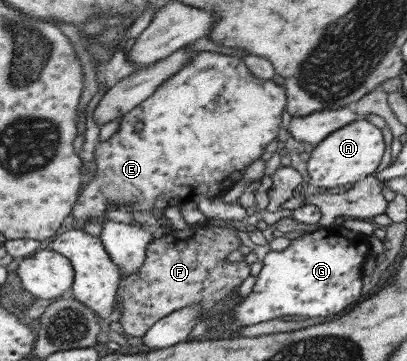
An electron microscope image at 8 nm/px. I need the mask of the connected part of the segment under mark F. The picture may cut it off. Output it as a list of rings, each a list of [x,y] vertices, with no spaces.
[[[205,222],[190,224],[183,230],[171,230],[146,246],[145,256],[137,272],[119,277],[119,287],[115,298],[119,301],[119,315],[115,320],[120,323],[121,331],[132,337],[141,337],[154,322],[169,313],[187,305],[199,305],[202,318],[208,318],[208,311],[220,303],[233,289],[237,289],[249,275],[249,265],[245,262],[230,262],[224,259],[241,244],[237,231],[232,227],[208,225]]]

